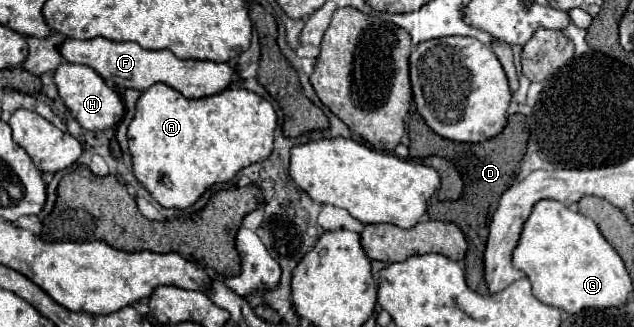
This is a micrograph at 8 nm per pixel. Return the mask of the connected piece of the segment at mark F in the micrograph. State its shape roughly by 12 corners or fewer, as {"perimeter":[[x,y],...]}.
{"perimeter":[[103,37],[67,39],[61,55],[105,81],[187,99],[241,85],[229,63],[177,59],[169,49]]}

